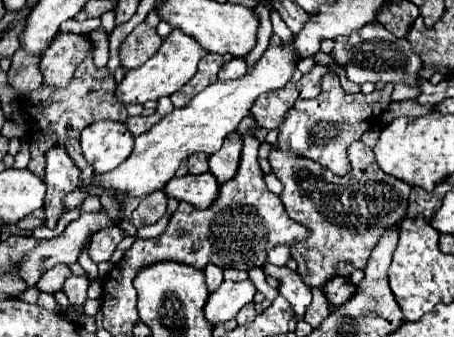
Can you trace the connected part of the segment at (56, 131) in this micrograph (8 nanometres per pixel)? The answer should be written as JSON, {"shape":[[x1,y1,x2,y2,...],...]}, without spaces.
{"shape":[[91,46,87,58,77,66,71,82,65,88,55,88,55,86,43,84,39,90,33,90,25,98,21,98,21,108,25,114,27,126,29,126,29,140,39,142,39,144,29,144,31,160,27,164,27,170,31,170,39,178,45,176,45,152,51,150,53,146,65,146,67,154,81,170,80,178,82,180,85,177,91,177,93,168,83,158,81,146,79,146,79,136,81,136,83,128,87,128,89,124,93,124,97,120,117,120,117,122,127,120,125,106,115,98,117,84,113,80,113,74,107,68,97,68,93,64,93,48,95,46]]}

